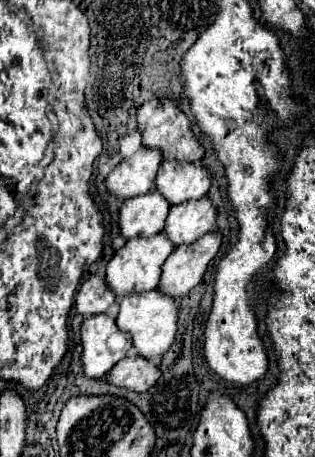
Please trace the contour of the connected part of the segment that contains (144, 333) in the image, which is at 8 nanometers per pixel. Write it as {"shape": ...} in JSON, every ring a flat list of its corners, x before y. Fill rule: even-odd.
{"shape":[[158,289,124,297,120,301,120,313,116,319,118,329,132,337,132,347,134,347,136,355,140,355,148,361,162,357,168,351,168,347,172,345,174,335,176,335,176,321,178,321,178,315,176,315,174,299,162,295]]}

